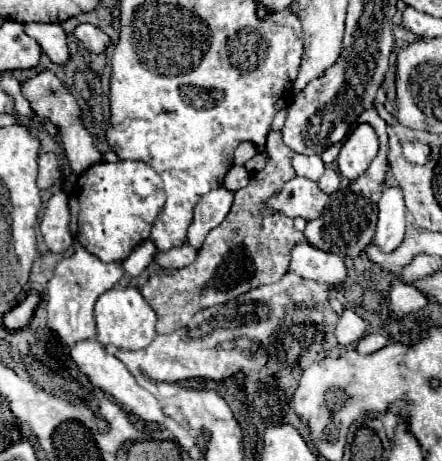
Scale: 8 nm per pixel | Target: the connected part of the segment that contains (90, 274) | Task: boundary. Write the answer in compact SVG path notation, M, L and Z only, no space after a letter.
M74 241L74 253L62 259L52 279L46 285L46 311L48 311L48 327L58 333L58 337L66 345L74 345L76 341L94 339L96 337L96 323L94 323L94 303L96 299L112 289L124 275L122 263L102 263L98 257L88 253L78 241Z

